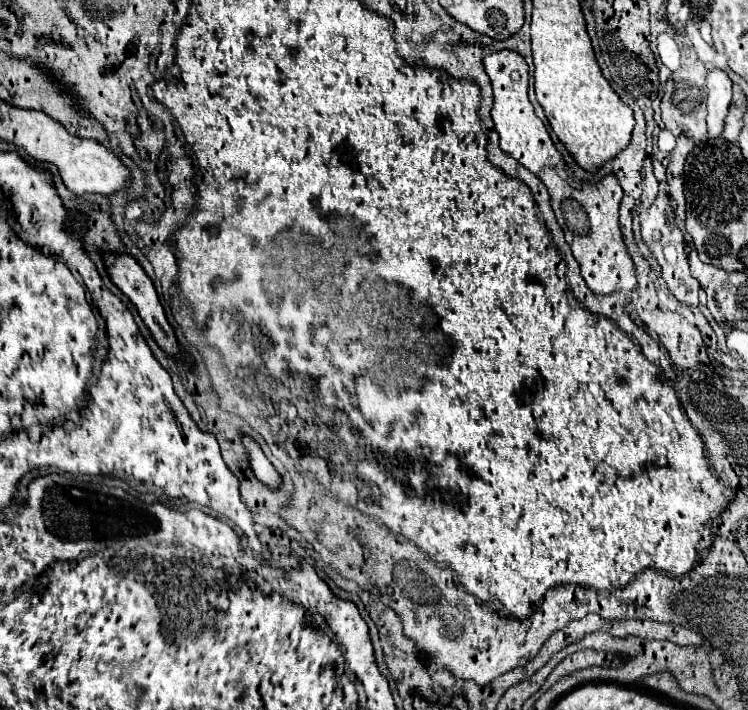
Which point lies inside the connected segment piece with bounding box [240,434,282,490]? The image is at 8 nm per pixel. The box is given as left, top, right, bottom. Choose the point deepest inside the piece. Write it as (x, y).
(261, 466)

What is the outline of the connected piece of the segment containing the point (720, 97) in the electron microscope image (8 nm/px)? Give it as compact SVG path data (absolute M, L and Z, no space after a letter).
M714 68L706 76L708 86L708 124L710 124L710 138L722 134L724 118L728 114L728 106L732 100L732 80L720 68Z

